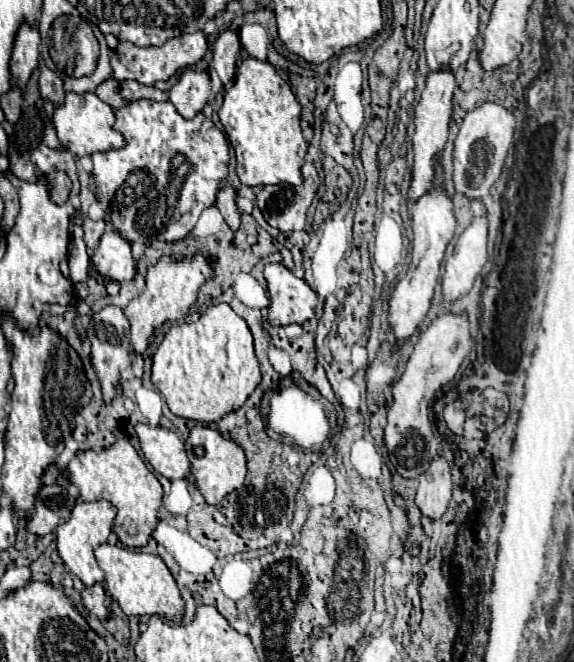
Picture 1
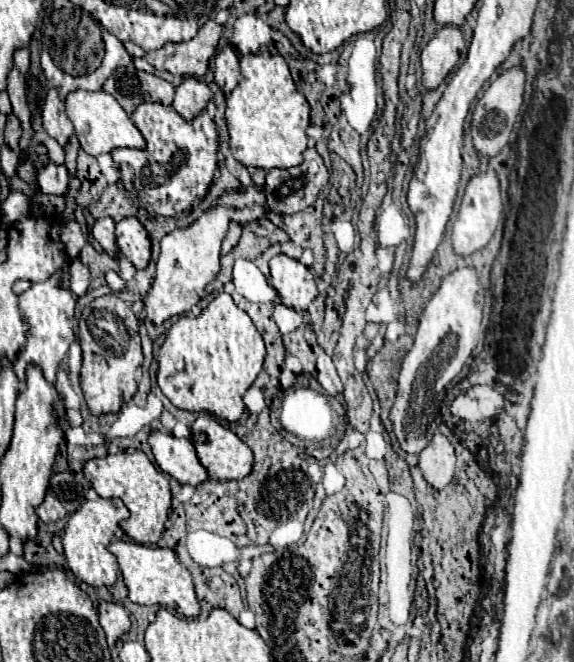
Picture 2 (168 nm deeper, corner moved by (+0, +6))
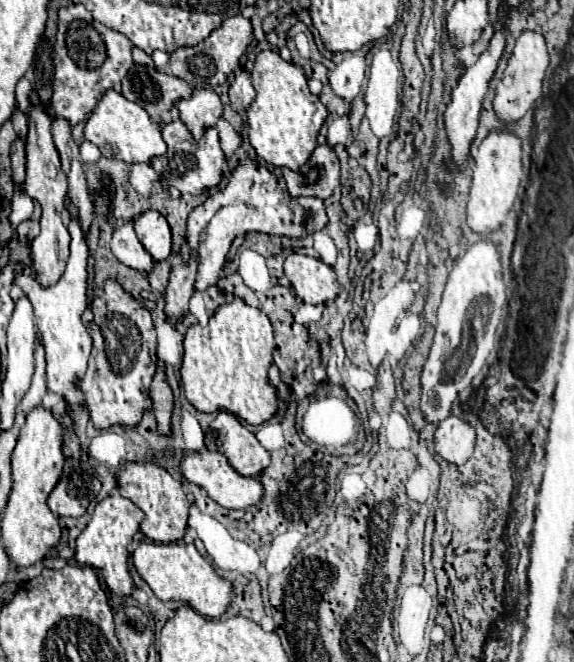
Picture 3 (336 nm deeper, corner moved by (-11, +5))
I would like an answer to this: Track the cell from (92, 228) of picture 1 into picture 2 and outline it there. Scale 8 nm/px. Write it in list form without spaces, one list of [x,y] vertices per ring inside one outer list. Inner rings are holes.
[[[98,218],[92,226],[94,240],[104,248],[108,256],[116,256],[116,240],[114,240],[114,220],[112,218]]]

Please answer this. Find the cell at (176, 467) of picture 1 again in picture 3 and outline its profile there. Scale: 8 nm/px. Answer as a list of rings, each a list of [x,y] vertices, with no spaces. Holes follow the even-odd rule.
[[[201,451],[195,455],[187,455],[181,463],[181,471],[187,477],[187,481],[203,487],[213,501],[217,501],[221,507],[227,509],[247,509],[251,505],[257,505],[263,497],[263,485],[255,477],[243,477],[239,475],[227,461],[225,455],[217,451]]]

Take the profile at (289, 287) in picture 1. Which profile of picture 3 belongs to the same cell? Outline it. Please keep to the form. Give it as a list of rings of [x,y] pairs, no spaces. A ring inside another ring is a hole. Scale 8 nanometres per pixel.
[[[291,253],[285,259],[285,277],[291,281],[295,295],[305,303],[327,303],[339,295],[335,271],[321,259]]]

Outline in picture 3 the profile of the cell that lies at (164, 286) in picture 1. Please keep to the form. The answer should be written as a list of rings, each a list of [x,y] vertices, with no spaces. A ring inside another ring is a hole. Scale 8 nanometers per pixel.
[[[245,157],[233,169],[227,187],[209,195],[187,219],[187,243],[191,249],[199,251],[201,263],[197,269],[195,289],[205,291],[209,285],[217,283],[229,247],[237,235],[251,231],[261,231],[267,235],[283,235],[291,239],[313,235],[327,225],[325,203],[319,197],[293,197],[287,191],[285,179],[271,173],[265,165],[255,159]]]

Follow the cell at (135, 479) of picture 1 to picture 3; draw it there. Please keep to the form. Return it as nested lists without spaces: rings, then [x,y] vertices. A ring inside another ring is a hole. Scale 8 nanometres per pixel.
[[[127,463],[123,469],[117,473],[119,481],[119,493],[127,499],[131,499],[143,513],[145,521],[141,523],[141,531],[155,543],[173,543],[183,539],[185,529],[187,529],[187,517],[189,517],[189,507],[191,501],[185,495],[181,483],[169,475],[165,469],[161,469],[155,463]]]

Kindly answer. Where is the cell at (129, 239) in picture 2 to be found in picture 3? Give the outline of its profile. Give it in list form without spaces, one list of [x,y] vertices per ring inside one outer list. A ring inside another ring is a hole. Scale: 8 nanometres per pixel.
[[[145,211],[135,219],[135,231],[143,247],[153,255],[155,261],[163,261],[171,253],[171,229],[167,219],[159,211]]]

